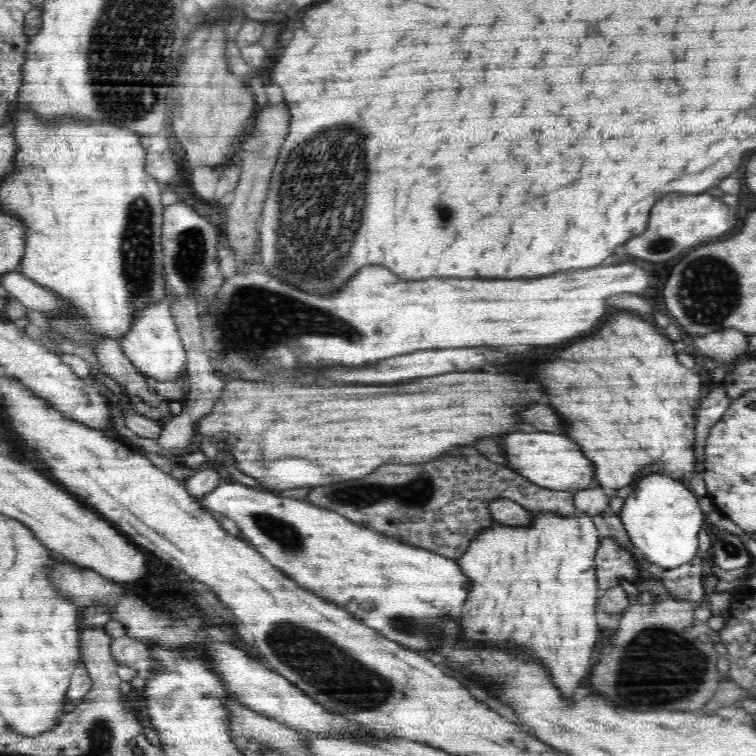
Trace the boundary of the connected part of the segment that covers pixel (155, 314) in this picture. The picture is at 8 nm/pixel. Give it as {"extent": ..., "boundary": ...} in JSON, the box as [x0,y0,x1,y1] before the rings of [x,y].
{"extent":[119,302,188,383],"boundary":[[[169,302],[150,304],[146,310],[142,310],[128,336],[120,340],[119,344],[135,368],[151,380],[160,383],[178,382],[178,380],[186,382],[188,358],[176,321],[172,317]]]}

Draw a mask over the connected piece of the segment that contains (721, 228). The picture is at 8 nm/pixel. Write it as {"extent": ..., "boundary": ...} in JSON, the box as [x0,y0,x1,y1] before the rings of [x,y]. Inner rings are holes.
{"extent":[621,194,736,262],"boundary":[[[668,194],[662,200],[656,202],[654,210],[650,212],[648,228],[642,236],[632,236],[623,244],[621,252],[630,252],[636,258],[648,260],[648,262],[664,262],[670,258],[676,258],[688,248],[694,248],[710,238],[722,236],[730,232],[736,226],[736,216],[730,214],[730,208],[716,200],[710,194],[680,194],[676,200],[676,194]]]}

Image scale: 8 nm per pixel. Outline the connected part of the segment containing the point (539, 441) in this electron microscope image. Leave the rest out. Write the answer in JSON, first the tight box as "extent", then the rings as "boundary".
{"extent":[504,432,598,492],"boundary":[[[514,432],[504,438],[504,446],[508,456],[507,466],[519,476],[526,477],[542,488],[576,492],[598,485],[590,460],[587,460],[586,454],[582,453],[578,443],[570,436],[566,438],[550,432],[534,432],[534,434]]]}

